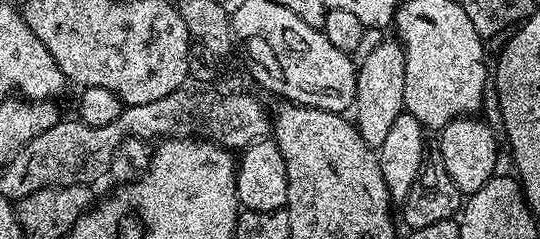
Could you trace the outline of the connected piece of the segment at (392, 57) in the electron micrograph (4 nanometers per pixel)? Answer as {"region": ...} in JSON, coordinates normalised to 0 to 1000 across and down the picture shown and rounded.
{"region":[[[739,167],[704,172],[669,255],[659,293],[659,414],[656,427],[656,519],[667,544],[678,603],[700,615],[715,582],[730,498],[750,469],[752,230]]]}

